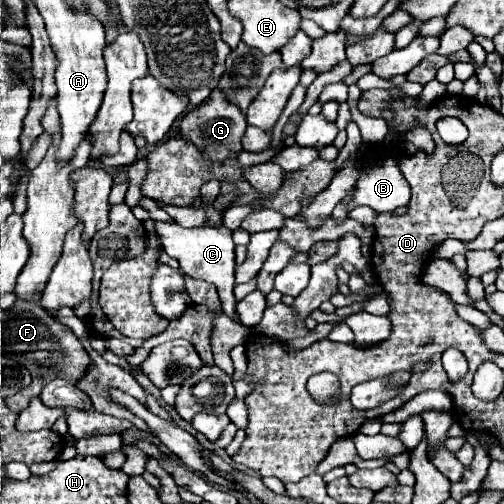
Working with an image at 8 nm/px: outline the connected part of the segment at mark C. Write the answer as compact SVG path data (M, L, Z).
M156 223L156 233L160 235L164 251L174 257L180 263L180 269L184 275L190 275L194 279L204 279L208 283L214 283L222 301L222 311L236 319L236 299L234 299L234 242L232 231L226 227L194 227L186 229L178 223Z

